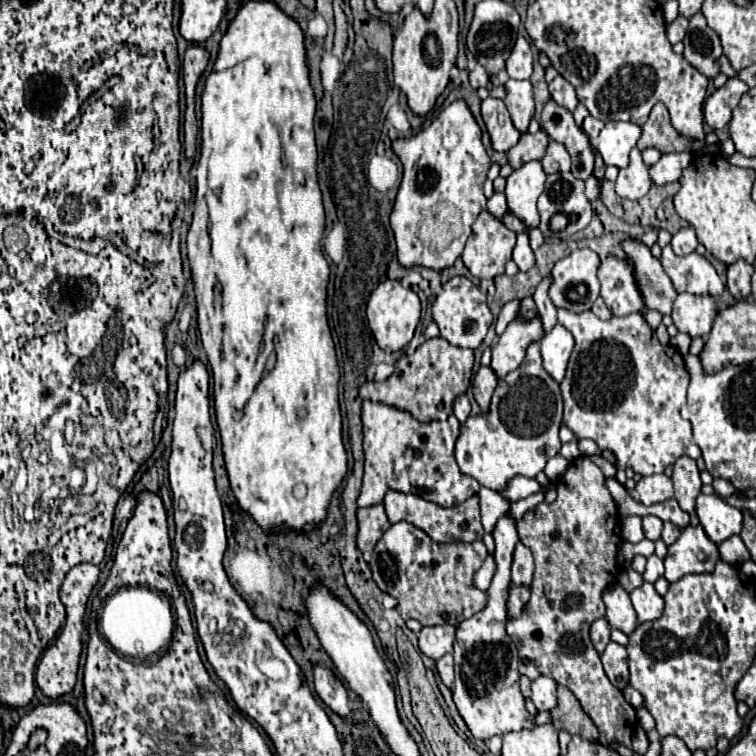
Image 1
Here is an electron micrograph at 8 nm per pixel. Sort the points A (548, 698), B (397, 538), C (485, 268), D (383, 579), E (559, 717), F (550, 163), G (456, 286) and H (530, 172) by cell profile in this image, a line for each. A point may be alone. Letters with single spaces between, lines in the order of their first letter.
A
B D
C
E
F
G
H

